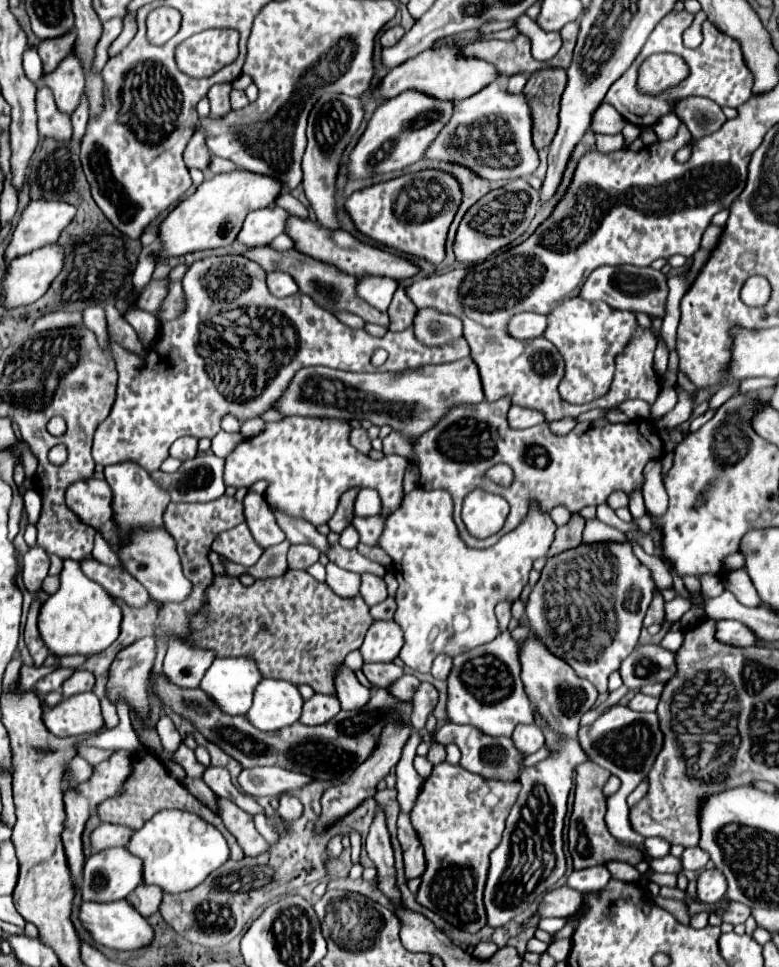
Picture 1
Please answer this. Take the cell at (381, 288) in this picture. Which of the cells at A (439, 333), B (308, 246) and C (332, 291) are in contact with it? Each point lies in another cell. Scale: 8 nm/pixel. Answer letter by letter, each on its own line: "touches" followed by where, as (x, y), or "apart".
A: apart
B: touches (379, 276)
C: touches (366, 299)

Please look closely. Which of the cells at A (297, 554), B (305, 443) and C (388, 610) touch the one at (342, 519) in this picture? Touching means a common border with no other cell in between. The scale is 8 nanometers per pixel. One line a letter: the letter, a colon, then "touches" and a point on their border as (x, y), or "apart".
A: apart
B: touches (339, 500)
C: apart

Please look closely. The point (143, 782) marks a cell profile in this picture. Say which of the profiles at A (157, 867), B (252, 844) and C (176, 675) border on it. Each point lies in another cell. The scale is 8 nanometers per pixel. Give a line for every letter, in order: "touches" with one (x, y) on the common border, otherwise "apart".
A: touches (200, 818)
B: touches (231, 834)
C: apart

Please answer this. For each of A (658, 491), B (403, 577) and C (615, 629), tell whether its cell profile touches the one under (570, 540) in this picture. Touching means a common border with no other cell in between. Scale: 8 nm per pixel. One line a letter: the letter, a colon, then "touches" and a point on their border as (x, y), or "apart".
A: apart
B: touches (552, 543)
C: touches (565, 550)

